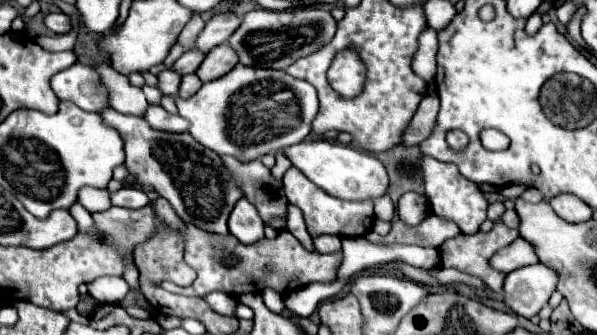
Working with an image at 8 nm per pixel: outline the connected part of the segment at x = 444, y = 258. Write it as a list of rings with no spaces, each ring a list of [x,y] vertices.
[[[496,221],[496,225],[494,225],[494,229],[488,231],[488,233],[482,233],[482,231],[474,233],[474,235],[464,235],[464,233],[460,233],[460,235],[456,235],[456,237],[452,237],[452,239],[446,239],[446,243],[442,243],[442,247],[440,247],[440,263],[442,263],[442,267],[454,267],[454,269],[464,271],[464,273],[468,273],[468,275],[474,275],[474,277],[482,279],[488,289],[500,291],[506,275],[500,273],[500,271],[494,271],[492,267],[488,267],[488,259],[490,259],[498,249],[510,245],[516,237],[518,237],[518,229],[510,229],[510,227],[506,227],[506,225],[498,223],[498,221]]]

